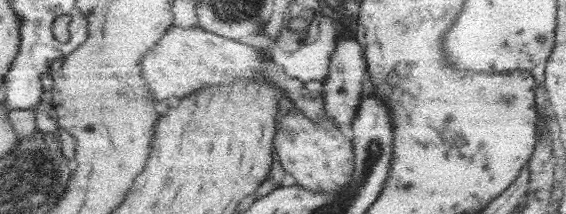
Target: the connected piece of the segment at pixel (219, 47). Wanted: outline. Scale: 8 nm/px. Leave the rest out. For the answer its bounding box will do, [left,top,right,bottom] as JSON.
[142,25,328,122]

